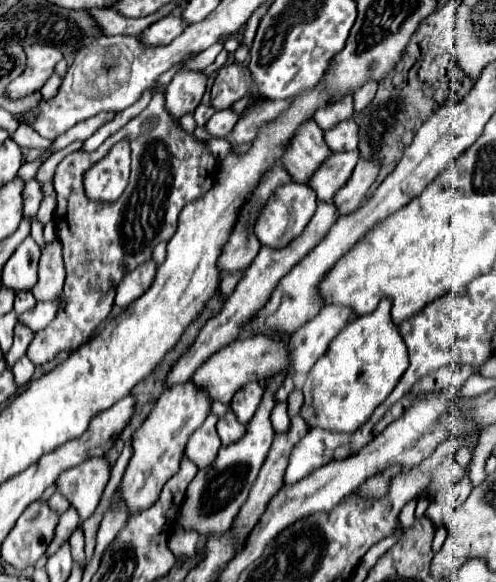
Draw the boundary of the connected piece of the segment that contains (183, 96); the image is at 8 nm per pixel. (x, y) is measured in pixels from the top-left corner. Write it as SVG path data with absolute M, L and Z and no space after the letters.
M201 71L177 73L173 81L165 87L165 109L167 113L179 121L183 115L193 113L201 103L205 93L205 75Z

